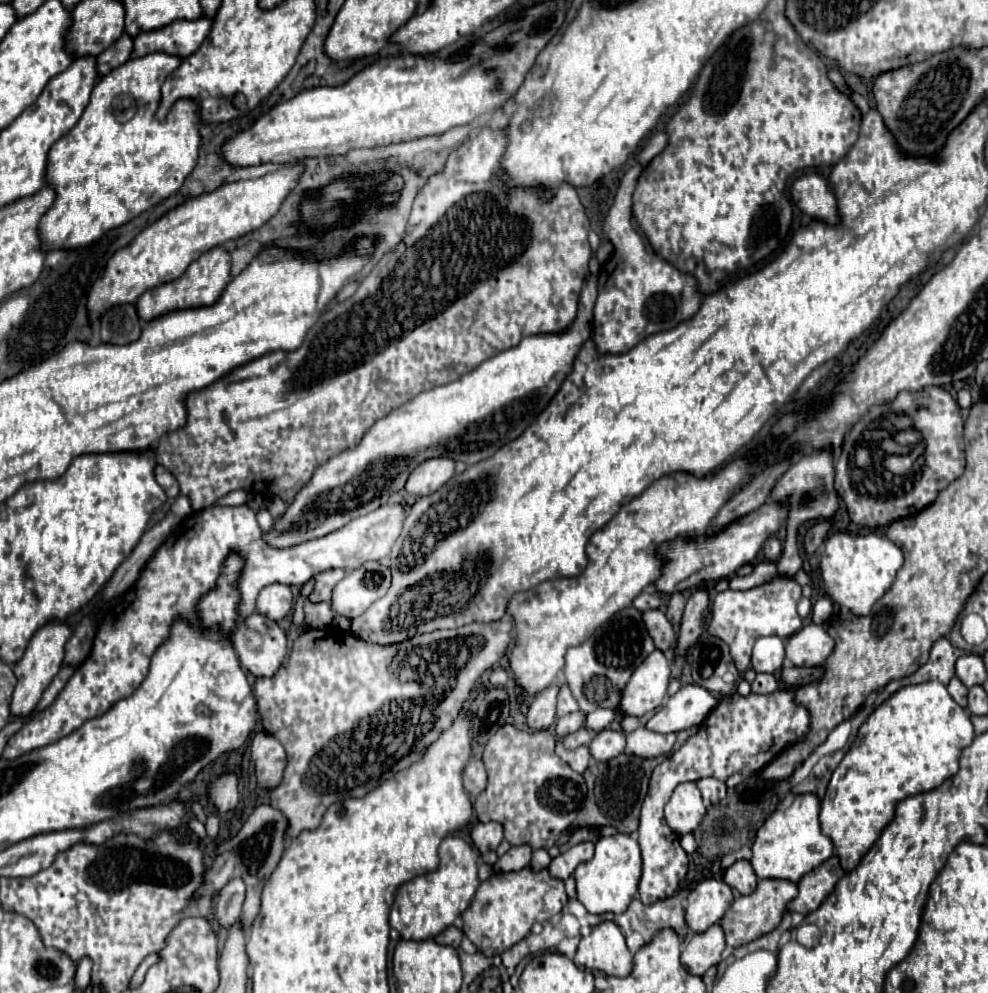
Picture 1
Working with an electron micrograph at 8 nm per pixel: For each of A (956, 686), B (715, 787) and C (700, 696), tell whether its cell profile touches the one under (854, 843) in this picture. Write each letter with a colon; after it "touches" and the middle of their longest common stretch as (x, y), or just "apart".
A: touches (954, 699)
B: apart
C: apart

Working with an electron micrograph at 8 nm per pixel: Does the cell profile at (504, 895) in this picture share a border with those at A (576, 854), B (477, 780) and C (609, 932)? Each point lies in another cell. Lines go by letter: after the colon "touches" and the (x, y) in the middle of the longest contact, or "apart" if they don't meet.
A: touches (553, 876)
B: apart
C: apart

